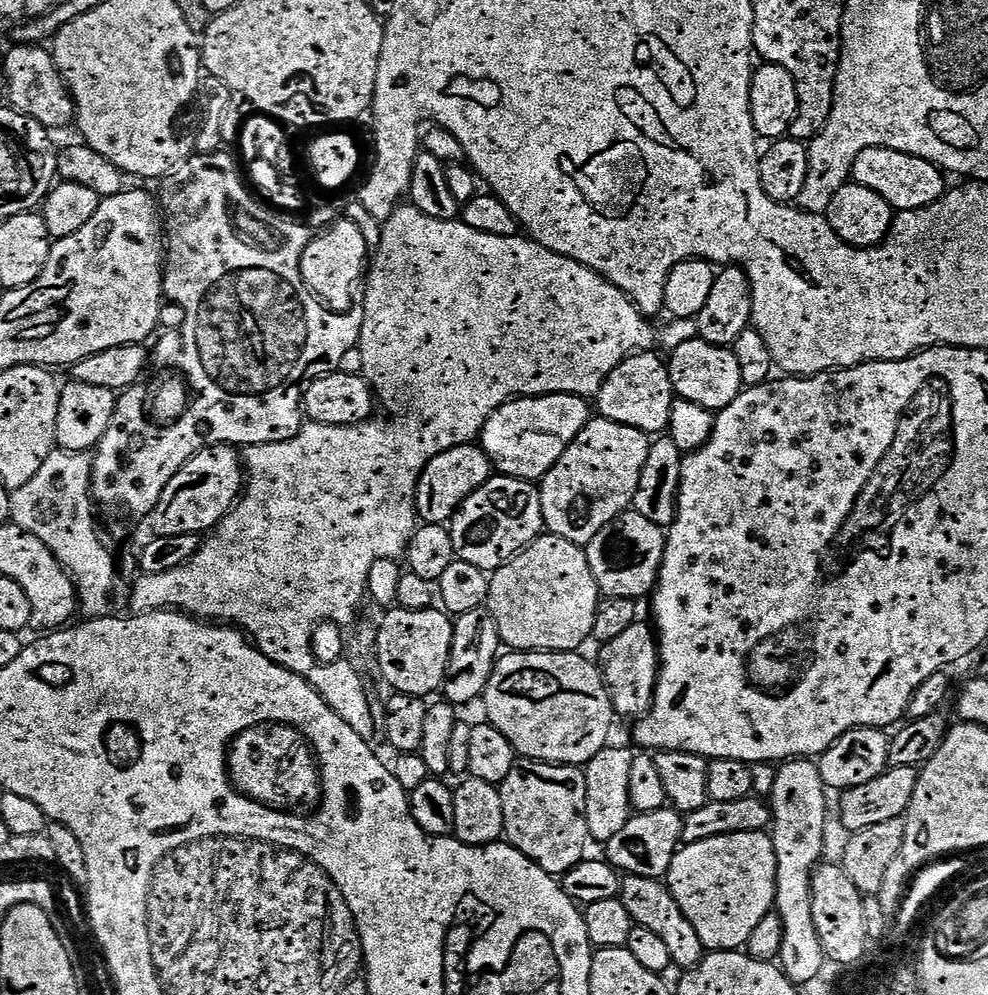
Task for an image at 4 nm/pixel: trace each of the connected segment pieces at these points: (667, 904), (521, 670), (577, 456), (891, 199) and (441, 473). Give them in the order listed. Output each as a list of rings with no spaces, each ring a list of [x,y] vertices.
[[[625,875],[622,880],[622,899],[626,910],[630,910],[633,921],[639,927],[658,934],[662,942],[670,949],[670,958],[673,965],[680,970],[691,970],[700,965],[706,955],[702,938],[698,938],[698,930],[690,926],[690,918],[682,914],[678,902],[674,902],[672,893],[668,891],[667,883],[641,876]]]
[[[508,650],[497,659],[482,695],[488,723],[506,734],[521,757],[546,764],[587,766],[609,743],[612,699],[599,667],[580,655],[584,654]]]
[[[603,418],[589,419],[578,438],[570,442],[566,454],[554,462],[552,476],[548,473],[543,476],[548,484],[539,481],[539,488],[556,488],[556,492],[540,496],[545,529],[554,536],[587,542],[602,526],[629,511],[638,490],[638,478],[642,478],[642,466],[646,466],[649,443],[649,433]]]
[[[893,148],[862,150],[852,167],[851,179],[874,190],[874,194],[882,194],[882,198],[886,198],[886,202],[897,213],[930,206],[938,202],[946,191],[946,176],[937,164],[931,164],[926,162],[926,158],[918,158],[914,154],[906,154]]]
[[[479,443],[454,446],[438,454],[422,470],[416,483],[416,514],[423,523],[447,525],[452,517],[474,490],[478,490],[487,480],[492,479],[494,469]]]

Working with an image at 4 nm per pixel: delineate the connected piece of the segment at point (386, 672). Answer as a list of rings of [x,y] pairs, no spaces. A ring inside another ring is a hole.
[[[436,606],[426,610],[393,607],[383,613],[380,624],[377,650],[381,658],[383,683],[401,696],[428,698],[431,692],[439,693],[451,658],[454,624],[449,613]]]

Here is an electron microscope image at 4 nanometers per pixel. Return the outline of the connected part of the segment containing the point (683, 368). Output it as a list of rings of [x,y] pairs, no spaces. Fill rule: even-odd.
[[[702,339],[687,340],[671,349],[666,363],[673,393],[686,402],[698,402],[698,406],[710,409],[713,414],[730,406],[744,388],[742,370],[738,370],[738,358],[734,358],[731,347],[723,348]]]

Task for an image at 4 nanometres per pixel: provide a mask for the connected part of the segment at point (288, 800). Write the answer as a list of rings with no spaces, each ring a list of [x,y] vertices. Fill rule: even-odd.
[[[256,724],[238,734],[228,750],[228,774],[237,792],[277,810],[296,810],[304,803],[315,805],[322,791],[320,769],[312,745],[291,724]]]

